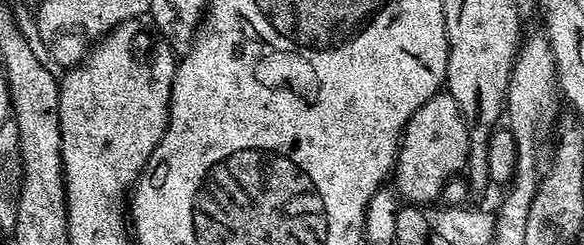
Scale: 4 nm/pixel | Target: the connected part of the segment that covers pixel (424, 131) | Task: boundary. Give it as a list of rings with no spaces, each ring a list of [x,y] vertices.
[[[447,90],[436,92],[430,100],[423,102],[423,106],[419,106],[419,110],[415,110],[415,114],[409,119],[401,133],[401,142],[395,152],[395,173],[397,172],[395,187],[398,197],[404,198],[410,205],[432,205],[434,203],[432,200],[444,190],[445,183],[456,172],[458,175],[464,169],[468,153],[467,126],[459,106],[455,106],[455,98],[451,98]]]

